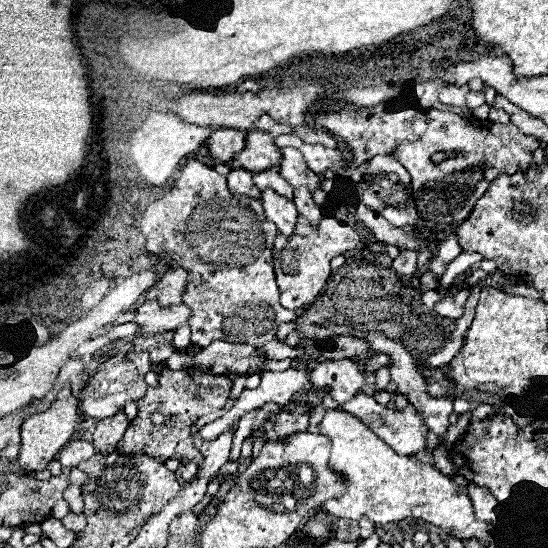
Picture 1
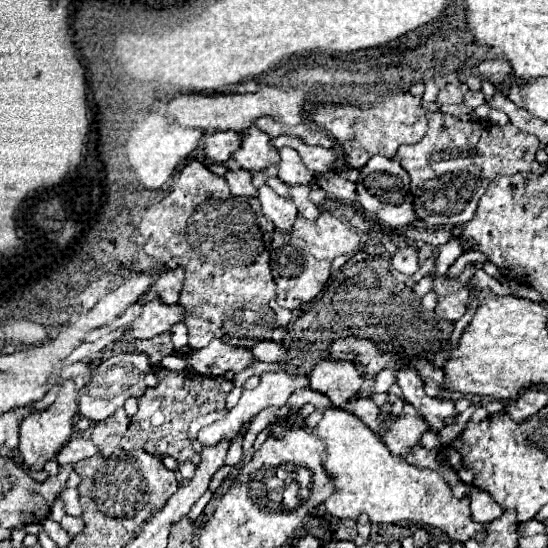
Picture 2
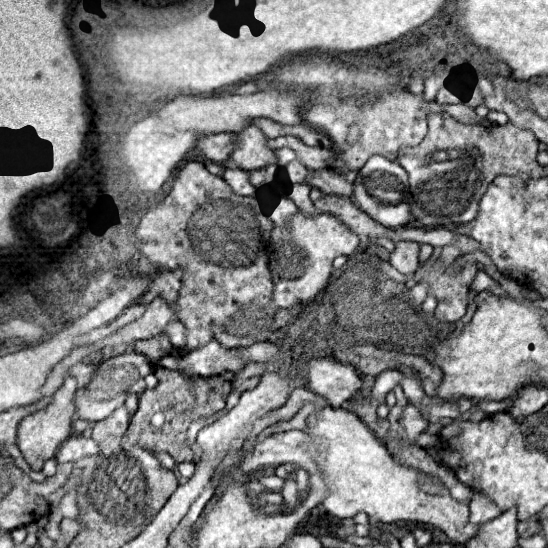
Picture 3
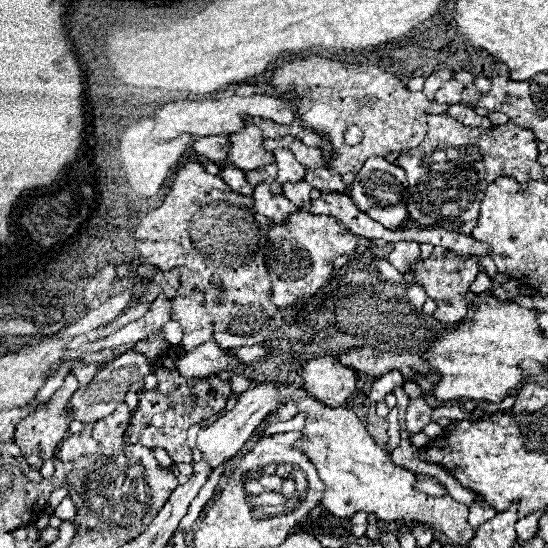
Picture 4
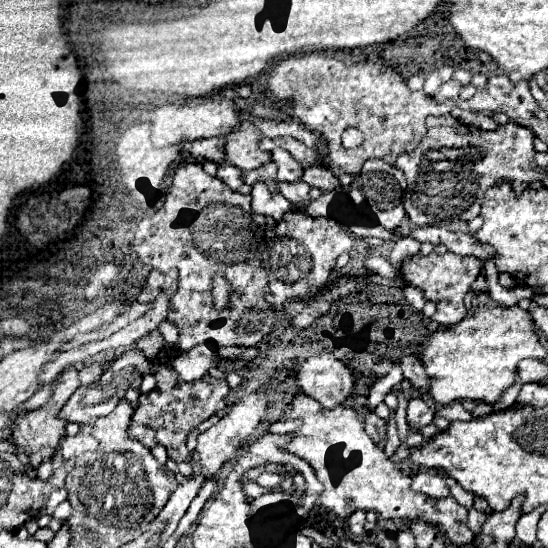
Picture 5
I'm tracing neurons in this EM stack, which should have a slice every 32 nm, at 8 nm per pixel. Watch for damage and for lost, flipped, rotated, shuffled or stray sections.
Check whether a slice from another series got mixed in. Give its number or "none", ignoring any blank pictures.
none

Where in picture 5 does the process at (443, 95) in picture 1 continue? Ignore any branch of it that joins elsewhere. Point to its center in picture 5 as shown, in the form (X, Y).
(450, 91)

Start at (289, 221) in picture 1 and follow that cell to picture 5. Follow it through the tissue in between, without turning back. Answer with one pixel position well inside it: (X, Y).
(264, 203)

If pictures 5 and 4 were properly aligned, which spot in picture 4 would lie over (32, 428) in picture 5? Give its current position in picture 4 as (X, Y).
(32, 428)

